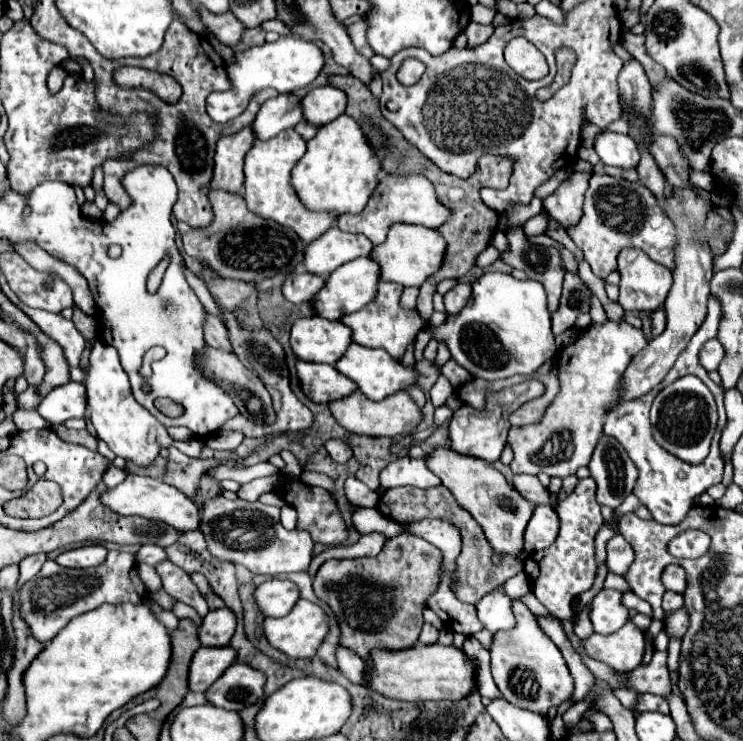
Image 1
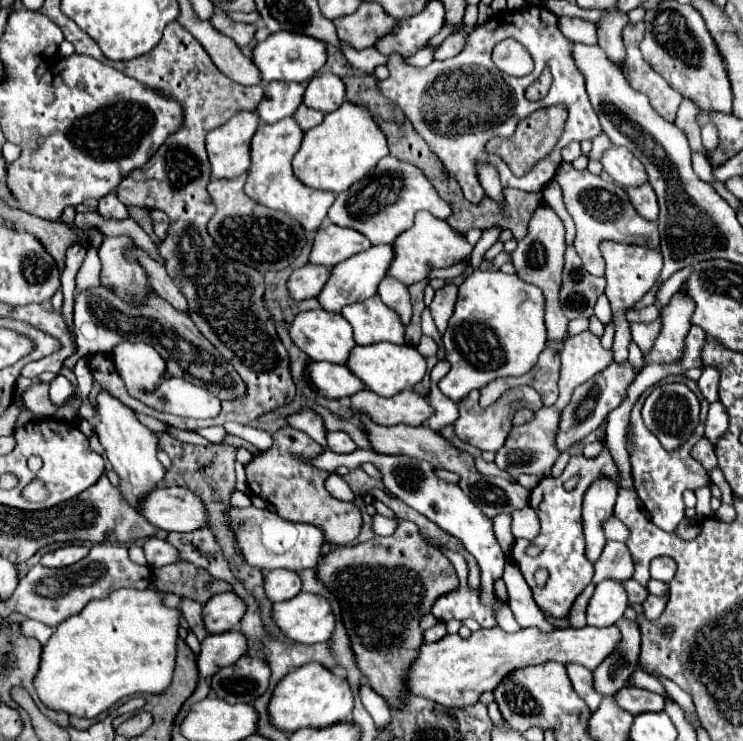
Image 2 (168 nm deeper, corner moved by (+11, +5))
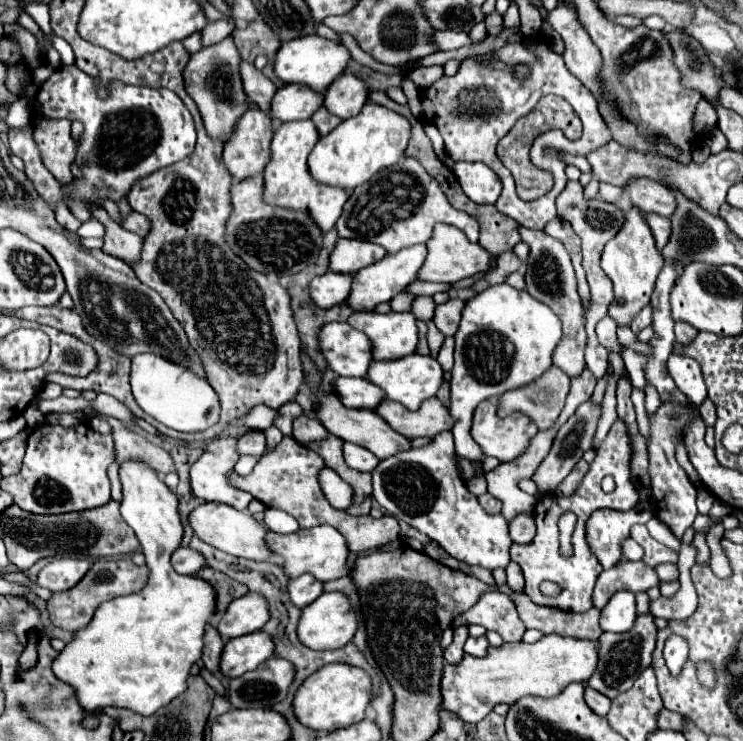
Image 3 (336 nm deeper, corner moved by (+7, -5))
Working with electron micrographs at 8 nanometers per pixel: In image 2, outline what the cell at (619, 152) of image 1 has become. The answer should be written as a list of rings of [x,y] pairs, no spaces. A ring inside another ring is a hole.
[[[609,146],[601,156],[601,164],[603,164],[603,170],[615,180],[615,184],[623,188],[639,186],[647,180],[643,164],[627,148]]]

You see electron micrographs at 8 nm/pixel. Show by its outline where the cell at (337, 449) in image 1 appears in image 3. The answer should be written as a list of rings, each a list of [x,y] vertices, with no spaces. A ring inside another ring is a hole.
[[[345,442],[343,454],[345,454],[347,466],[351,466],[351,468],[355,468],[359,472],[373,472],[373,468],[379,464],[375,454],[371,454],[369,450],[365,450],[363,446],[357,446],[357,444]]]

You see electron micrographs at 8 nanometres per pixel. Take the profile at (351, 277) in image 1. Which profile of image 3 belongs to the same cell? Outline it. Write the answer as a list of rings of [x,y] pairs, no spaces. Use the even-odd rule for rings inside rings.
[[[425,244],[409,246],[405,250],[399,250],[397,254],[387,254],[385,260],[381,260],[377,264],[371,264],[371,266],[359,270],[359,272],[355,272],[355,276],[353,276],[353,288],[351,288],[351,294],[347,298],[347,304],[353,306],[355,310],[373,310],[377,304],[393,300],[411,282],[417,280],[417,270],[423,266],[425,254],[427,254],[427,246]]]

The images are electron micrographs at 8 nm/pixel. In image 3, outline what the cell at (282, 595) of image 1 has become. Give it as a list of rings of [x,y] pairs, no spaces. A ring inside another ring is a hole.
[[[301,574],[289,582],[289,596],[295,606],[309,606],[323,594],[323,582],[313,578],[311,574]]]

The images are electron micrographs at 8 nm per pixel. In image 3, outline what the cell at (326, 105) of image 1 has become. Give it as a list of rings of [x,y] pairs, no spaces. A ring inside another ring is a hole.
[[[341,74],[325,92],[325,108],[341,120],[361,112],[369,98],[369,86],[355,74]]]

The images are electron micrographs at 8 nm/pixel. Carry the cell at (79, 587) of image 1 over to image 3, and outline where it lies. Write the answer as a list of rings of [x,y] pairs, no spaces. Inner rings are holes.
[[[97,560],[75,588],[71,588],[67,592],[53,594],[53,598],[47,602],[49,618],[55,626],[59,626],[63,630],[77,632],[91,622],[91,618],[101,602],[141,590],[147,584],[147,576],[149,576],[149,568],[135,566],[131,560]]]

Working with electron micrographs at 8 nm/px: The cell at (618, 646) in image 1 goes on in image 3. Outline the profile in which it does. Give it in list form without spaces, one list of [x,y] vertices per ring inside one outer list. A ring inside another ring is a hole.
[[[551,634],[535,644],[505,644],[501,648],[489,648],[485,658],[465,654],[457,666],[445,664],[441,706],[455,712],[465,722],[479,722],[495,708],[495,704],[515,704],[523,696],[557,696],[571,682],[587,682],[595,668],[597,642]]]

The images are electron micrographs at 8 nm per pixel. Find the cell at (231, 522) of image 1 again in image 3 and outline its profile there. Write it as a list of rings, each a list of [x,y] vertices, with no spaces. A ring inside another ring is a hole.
[[[321,524],[321,526],[309,528],[309,530],[299,530],[295,534],[287,534],[287,536],[269,532],[267,544],[275,554],[281,554],[285,558],[283,570],[287,572],[289,578],[297,578],[297,576],[307,572],[307,574],[313,574],[315,578],[319,578],[321,582],[329,582],[329,580],[337,580],[337,578],[343,578],[349,574],[347,542],[341,536],[341,532],[329,524]]]

